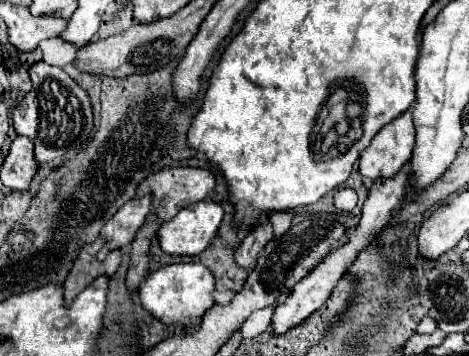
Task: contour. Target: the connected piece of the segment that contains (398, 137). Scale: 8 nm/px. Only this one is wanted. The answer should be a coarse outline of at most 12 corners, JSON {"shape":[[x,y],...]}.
{"shape":[[410,112],[386,124],[360,156],[360,174],[392,178],[414,148]]}

